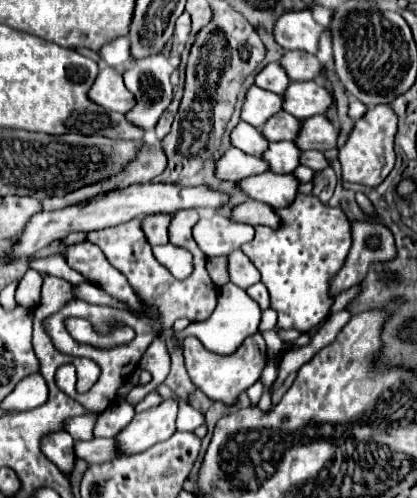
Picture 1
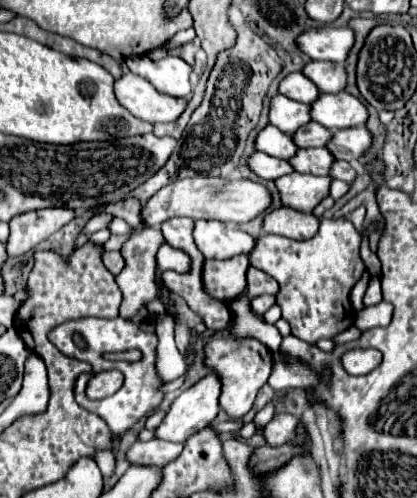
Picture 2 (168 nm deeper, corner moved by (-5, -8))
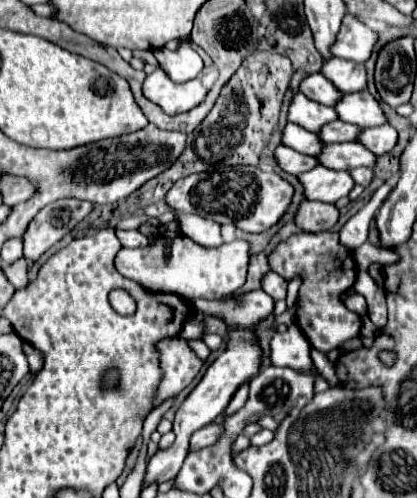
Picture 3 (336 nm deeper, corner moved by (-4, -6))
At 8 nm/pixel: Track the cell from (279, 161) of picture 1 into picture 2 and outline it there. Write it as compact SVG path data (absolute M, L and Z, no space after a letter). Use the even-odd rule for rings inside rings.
M302 148L294 158L290 158L290 164L294 164L296 172L314 172L318 176L326 176L334 160L336 158L328 148Z

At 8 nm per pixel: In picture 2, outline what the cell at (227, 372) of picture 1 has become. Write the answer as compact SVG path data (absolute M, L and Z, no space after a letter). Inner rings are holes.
M214 338L206 346L206 366L210 366L214 372L218 372L222 380L222 396L220 396L220 408L234 420L240 420L254 404L254 398L258 390L266 384L272 368L272 352L260 344L258 340L244 338L244 340L232 340L232 338Z

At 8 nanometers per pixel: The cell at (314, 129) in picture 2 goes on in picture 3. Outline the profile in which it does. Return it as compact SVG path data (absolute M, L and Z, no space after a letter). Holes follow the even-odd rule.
M329 122L325 124L317 136L323 140L323 142L353 142L359 134L359 126L353 126L353 124L347 124L347 122Z

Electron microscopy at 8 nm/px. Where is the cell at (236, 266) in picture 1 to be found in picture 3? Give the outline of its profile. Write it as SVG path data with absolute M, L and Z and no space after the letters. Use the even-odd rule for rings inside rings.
M267 272L263 278L261 278L261 290L265 290L273 300L281 300L285 298L287 294L287 282L275 274L275 272Z

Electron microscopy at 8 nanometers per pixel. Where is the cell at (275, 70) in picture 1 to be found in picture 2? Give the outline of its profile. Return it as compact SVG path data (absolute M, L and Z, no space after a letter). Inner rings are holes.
M294 72L288 78L284 78L280 82L280 92L304 104L312 104L320 96L320 90L316 88L316 84L310 84L310 80L302 72Z

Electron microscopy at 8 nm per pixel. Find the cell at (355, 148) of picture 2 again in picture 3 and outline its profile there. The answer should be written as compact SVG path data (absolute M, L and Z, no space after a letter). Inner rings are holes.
M389 124L365 128L365 130L361 130L361 138L357 138L357 142L361 142L367 150L373 150L373 154L381 156L381 154L393 150L393 146L397 144L397 132Z

